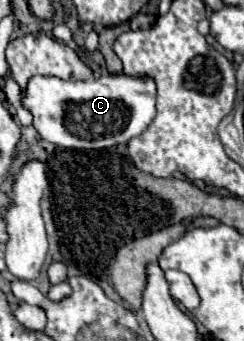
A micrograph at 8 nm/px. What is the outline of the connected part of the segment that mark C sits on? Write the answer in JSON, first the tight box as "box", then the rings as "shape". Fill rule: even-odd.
{"box":[20,72,156,150],"shape":[[[104,72],[100,78],[66,82],[54,76],[32,76],[20,92],[22,106],[32,114],[38,134],[60,148],[104,150],[140,136],[156,116],[156,84],[150,76]]]}

